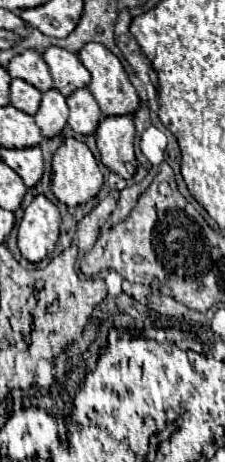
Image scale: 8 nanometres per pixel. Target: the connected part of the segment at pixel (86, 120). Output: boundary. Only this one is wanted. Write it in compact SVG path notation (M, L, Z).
M84 87L78 89L76 93L72 93L66 99L68 107L70 107L70 117L68 117L68 125L72 127L72 131L76 135L92 135L100 123L100 107L96 103L96 99L92 97L92 93Z

